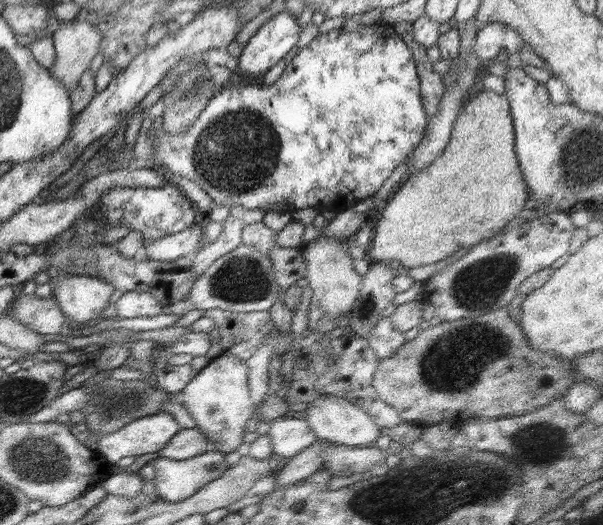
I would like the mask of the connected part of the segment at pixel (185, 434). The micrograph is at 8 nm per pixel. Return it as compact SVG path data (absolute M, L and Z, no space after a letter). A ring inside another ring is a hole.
M181 429L163 449L160 449L160 456L173 460L185 460L196 457L213 450L212 443L207 439L201 429Z

